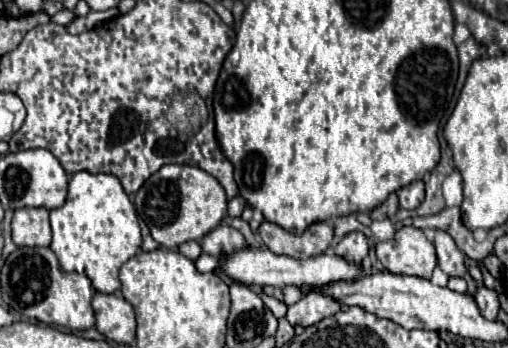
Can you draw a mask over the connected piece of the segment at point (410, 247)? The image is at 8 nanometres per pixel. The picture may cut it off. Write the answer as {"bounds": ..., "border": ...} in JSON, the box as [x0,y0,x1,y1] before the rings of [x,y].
{"bounds":[376,226,436,278],"border":[[[402,226],[392,240],[378,242],[376,256],[386,270],[430,278],[436,268],[434,244],[414,226]]]}

